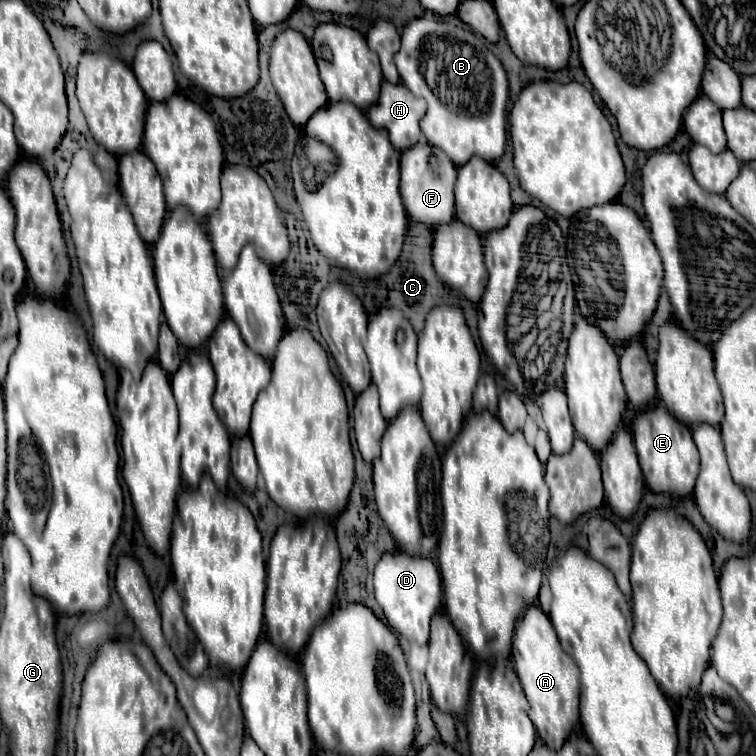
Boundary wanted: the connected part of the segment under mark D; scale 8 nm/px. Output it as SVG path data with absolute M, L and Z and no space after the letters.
M384 553L374 569L374 593L390 627L406 639L426 643L430 619L442 607L442 577L432 557L410 557L408 553Z

